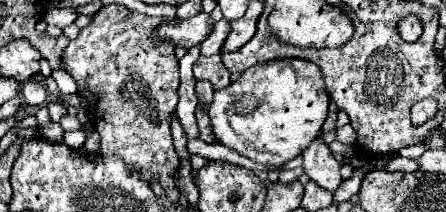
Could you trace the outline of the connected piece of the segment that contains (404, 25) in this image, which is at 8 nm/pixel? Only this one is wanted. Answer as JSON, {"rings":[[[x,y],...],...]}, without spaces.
{"rings":[[[404,16],[398,22],[398,34],[404,42],[416,42],[422,36],[422,22],[418,16]]]}

